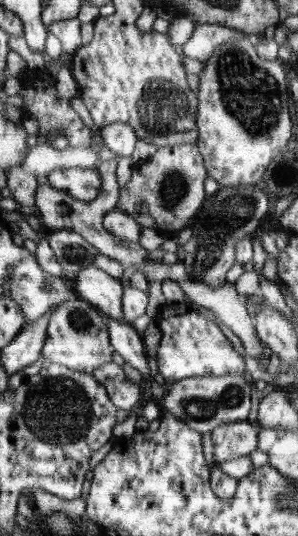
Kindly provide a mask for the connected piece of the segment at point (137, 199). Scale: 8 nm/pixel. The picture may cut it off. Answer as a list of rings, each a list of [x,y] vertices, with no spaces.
[[[197,143],[158,147],[156,153],[133,173],[131,179],[121,189],[120,204],[115,209],[130,214],[144,228],[153,227],[161,232],[181,230],[187,221],[197,213],[197,209],[201,207],[205,199],[203,183],[205,183],[208,172]]]

